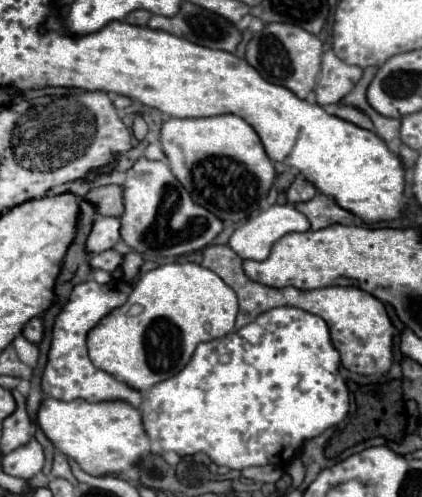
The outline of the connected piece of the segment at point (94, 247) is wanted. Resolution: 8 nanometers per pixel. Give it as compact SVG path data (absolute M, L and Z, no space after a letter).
M97 215L93 221L93 229L87 239L87 251L89 253L101 253L107 249L113 249L113 245L121 239L119 235L119 217L103 219L103 215Z

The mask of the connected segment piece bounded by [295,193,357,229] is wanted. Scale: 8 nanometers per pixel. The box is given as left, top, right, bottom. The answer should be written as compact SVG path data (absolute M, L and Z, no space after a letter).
M317 193L315 199L307 203L295 203L297 211L303 211L303 215L309 219L311 229L323 229L333 223L341 225L353 225L357 219L351 211L339 207L333 197L327 197L323 193Z

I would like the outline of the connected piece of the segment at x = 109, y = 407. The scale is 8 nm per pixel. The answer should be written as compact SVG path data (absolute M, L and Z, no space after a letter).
M45 397L37 411L37 425L57 451L75 459L85 473L95 477L117 475L119 471L133 467L139 457L151 451L139 409L123 401L87 403L85 399L59 401Z

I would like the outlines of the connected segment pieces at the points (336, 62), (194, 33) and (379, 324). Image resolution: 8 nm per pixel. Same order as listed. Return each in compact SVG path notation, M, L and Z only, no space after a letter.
M327 51L323 55L323 65L321 65L321 77L317 81L317 103L321 107L325 105L335 105L355 87L359 81L359 75L363 75L361 67L343 63L333 51Z
M189 1L181 3L181 9L175 17L153 15L147 25L151 29L161 29L177 37L185 35L183 39L187 41L227 53L235 53L237 45L241 43L241 31L231 21Z
M209 245L203 249L203 261L201 265L215 271L239 297L239 315L235 329L239 331L247 323L251 323L257 315L263 311L269 311L273 307L299 307L307 313L319 315L331 333L331 343L339 351L341 365L347 371L359 373L359 375L385 375L391 369L391 357L393 357L393 337L397 335L397 329L393 327L385 305L375 299L371 293L359 289L359 287L323 287L313 291L299 291L295 287L285 289L271 289L259 283L253 283L247 279L241 267L241 257L235 255L235 251L229 245Z

